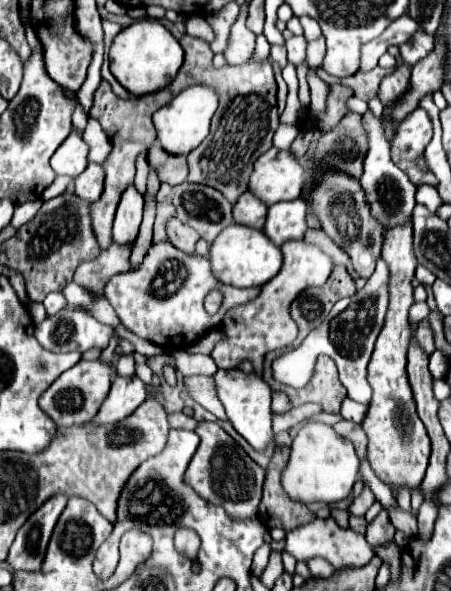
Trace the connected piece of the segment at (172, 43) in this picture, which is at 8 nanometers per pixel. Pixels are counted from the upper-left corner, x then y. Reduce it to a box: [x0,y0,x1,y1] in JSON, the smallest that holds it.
[109,19,183,97]

